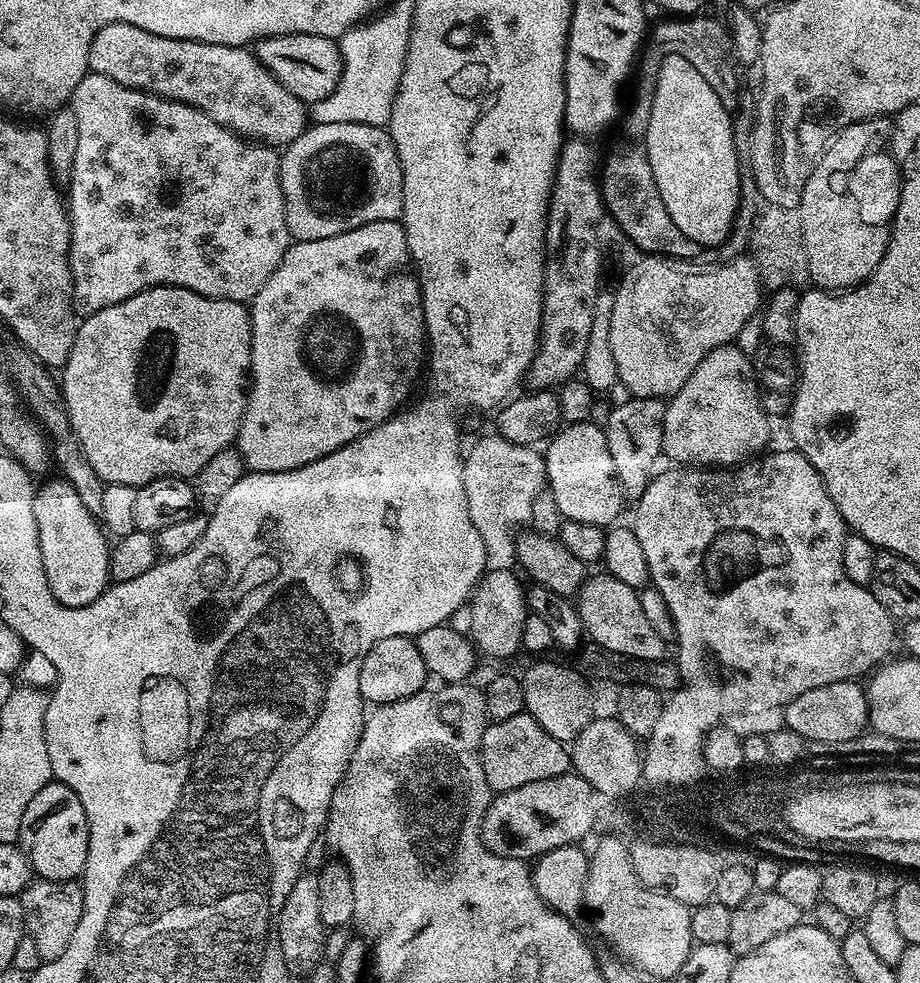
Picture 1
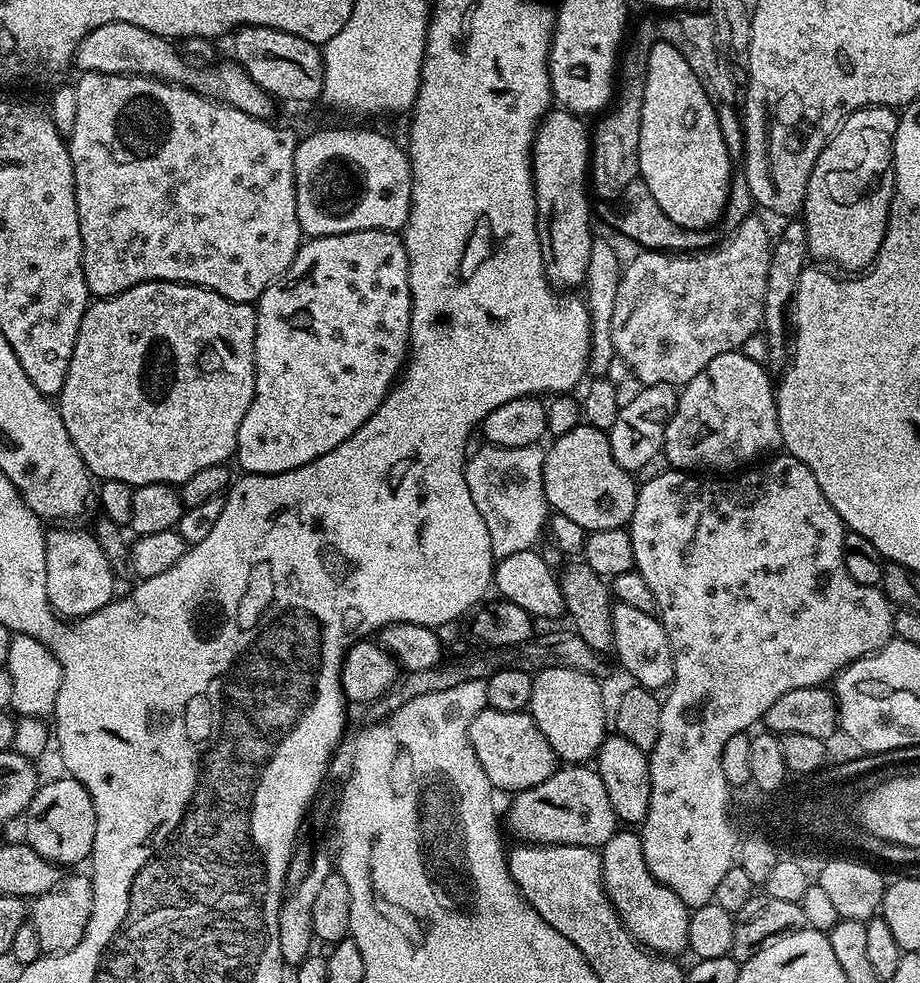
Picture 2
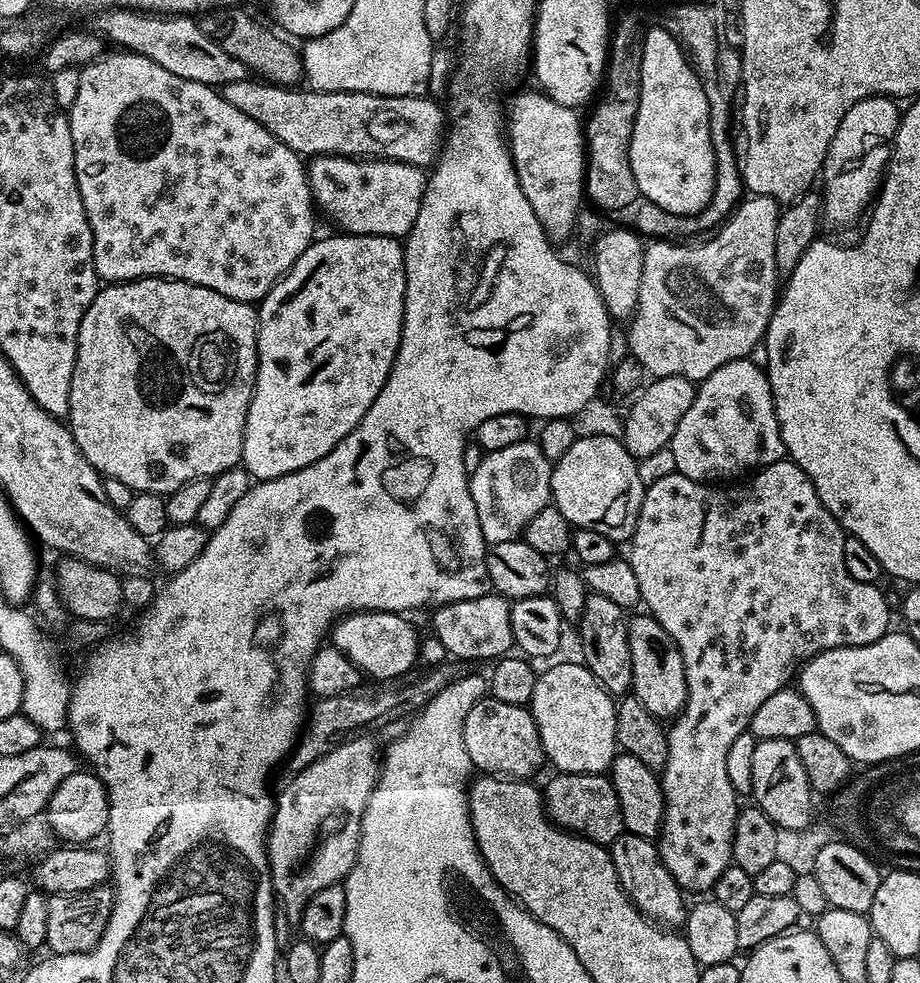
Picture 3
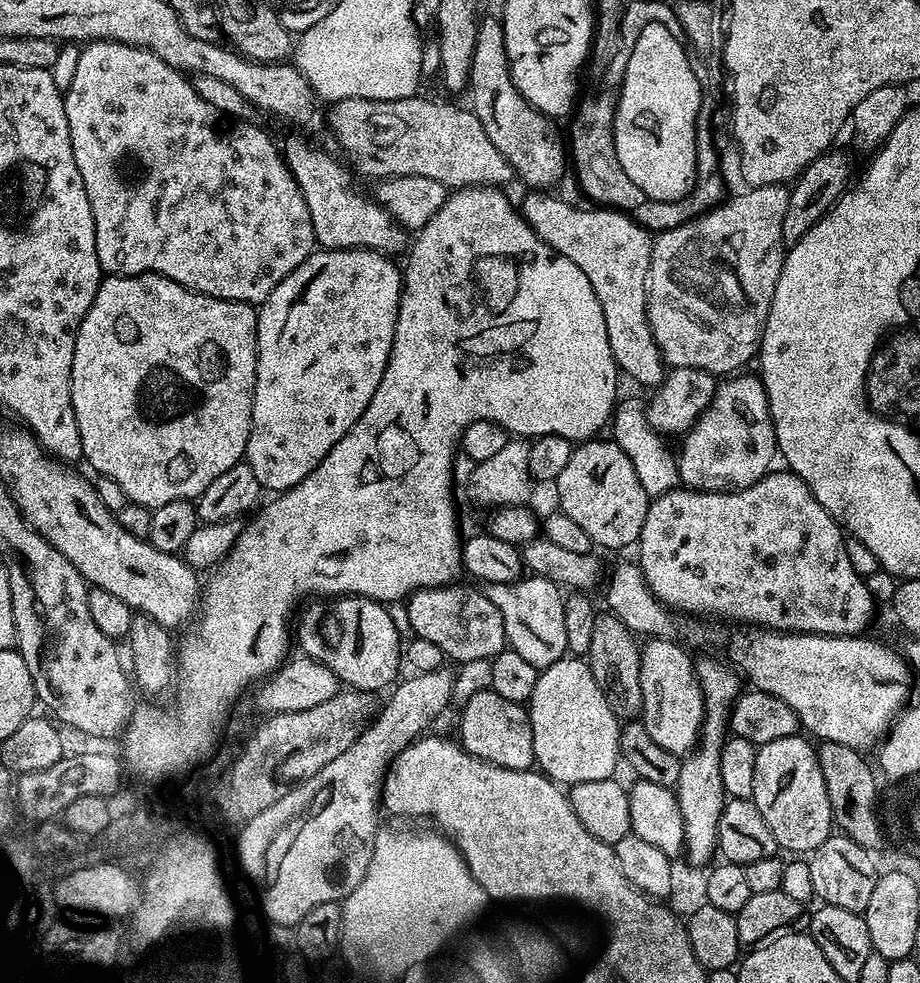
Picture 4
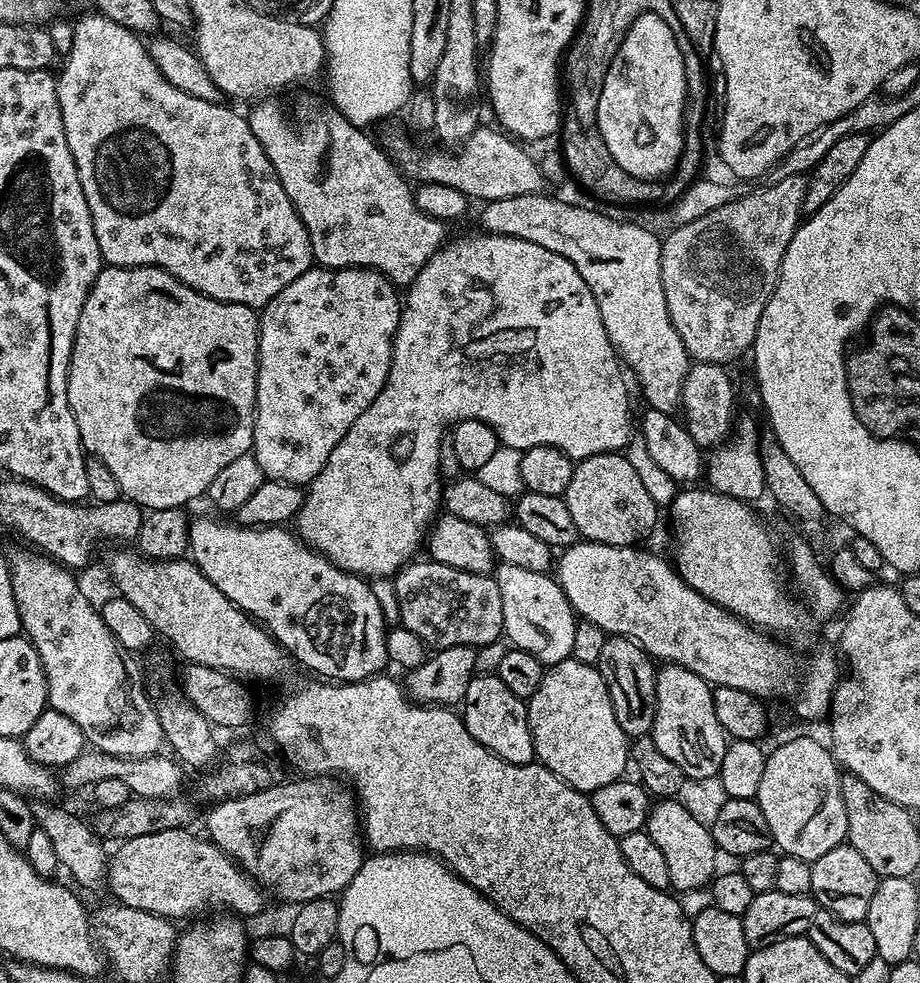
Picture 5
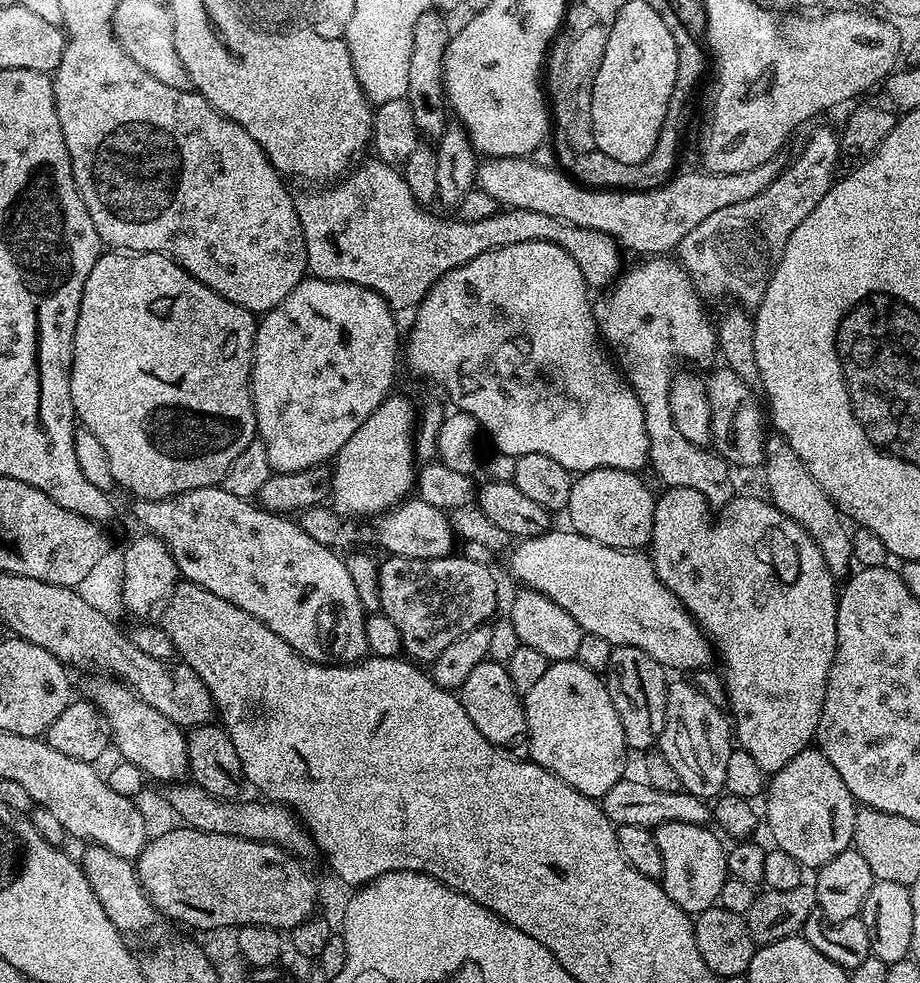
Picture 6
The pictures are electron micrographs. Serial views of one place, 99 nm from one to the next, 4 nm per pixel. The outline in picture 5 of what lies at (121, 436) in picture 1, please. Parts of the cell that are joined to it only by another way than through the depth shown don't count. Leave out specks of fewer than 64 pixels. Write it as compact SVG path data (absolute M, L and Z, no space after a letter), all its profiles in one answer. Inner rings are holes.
M101 267L98 278L94 278L94 286L82 306L82 314L78 318L68 367L68 401L74 414L74 422L78 422L78 434L85 453L91 459L101 460L118 481L121 497L133 500L141 509L166 510L188 506L191 500L203 497L207 493L210 482L214 482L214 477L229 462L234 462L234 458L249 455L252 451L258 365L260 365L260 321L257 309L210 298L186 286L178 278L171 276L165 268Z

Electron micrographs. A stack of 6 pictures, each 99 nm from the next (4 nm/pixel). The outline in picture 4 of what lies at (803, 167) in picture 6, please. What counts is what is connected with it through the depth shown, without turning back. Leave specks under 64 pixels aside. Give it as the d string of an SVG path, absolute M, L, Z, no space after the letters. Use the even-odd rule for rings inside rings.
M771 184L761 188L749 187L744 191L748 192L733 200L717 203L690 222L659 233L652 241L648 271L648 321L665 365L697 368L713 374L732 374L743 369L748 360L757 355L768 307L774 298L774 286L778 286L786 255L782 218L786 218L789 189L783 184Z

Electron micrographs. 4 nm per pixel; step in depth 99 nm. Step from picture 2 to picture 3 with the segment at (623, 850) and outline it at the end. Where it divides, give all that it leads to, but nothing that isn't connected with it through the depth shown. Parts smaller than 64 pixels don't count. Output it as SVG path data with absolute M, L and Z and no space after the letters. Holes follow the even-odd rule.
M624 832L610 845L614 870L624 892L639 912L661 926L680 926L686 919L686 893L674 882L660 857L659 847L649 837Z

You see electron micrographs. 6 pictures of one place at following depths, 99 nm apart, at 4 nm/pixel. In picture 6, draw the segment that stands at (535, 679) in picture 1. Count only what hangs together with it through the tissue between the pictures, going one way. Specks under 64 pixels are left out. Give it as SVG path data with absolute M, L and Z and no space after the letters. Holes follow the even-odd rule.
M576 659L549 663L546 674L542 674L542 679L527 692L523 702L528 723L526 752L533 764L542 765L546 771L574 786L574 790L593 798L603 798L610 786L625 779L626 745L622 722L618 722L618 710L614 710L614 702L610 702L607 683L597 673L591 672Z

